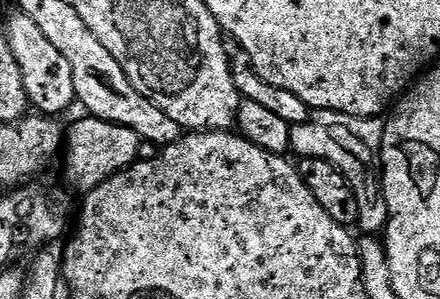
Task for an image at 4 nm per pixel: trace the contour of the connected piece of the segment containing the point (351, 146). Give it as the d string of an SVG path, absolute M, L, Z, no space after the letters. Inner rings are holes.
M332 110L317 112L301 124L293 125L291 131L291 150L299 158L326 159L346 175L358 200L357 228L366 233L383 232L388 223L389 207L384 199L380 159L383 138L384 124L379 118L350 116Z

